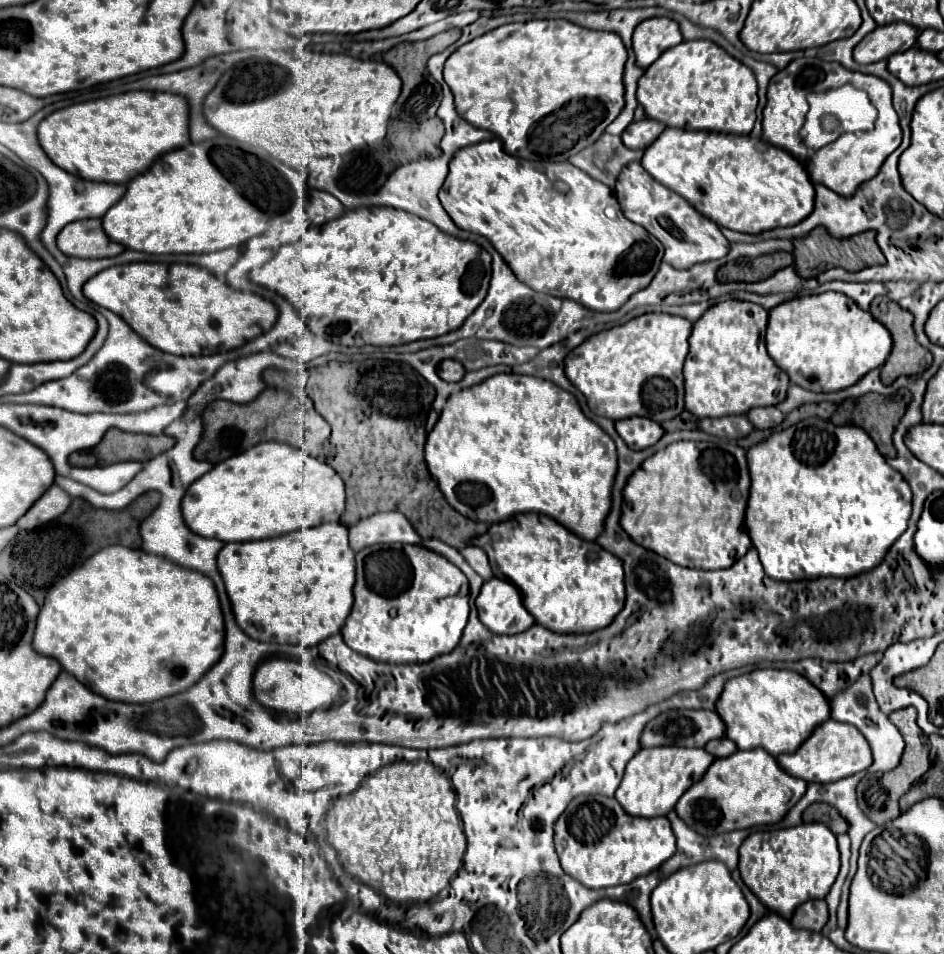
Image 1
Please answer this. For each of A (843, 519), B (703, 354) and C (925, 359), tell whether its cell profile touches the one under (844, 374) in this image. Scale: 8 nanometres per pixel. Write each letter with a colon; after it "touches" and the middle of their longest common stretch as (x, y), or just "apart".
A: apart
B: touches (769, 353)
C: touches (889, 333)

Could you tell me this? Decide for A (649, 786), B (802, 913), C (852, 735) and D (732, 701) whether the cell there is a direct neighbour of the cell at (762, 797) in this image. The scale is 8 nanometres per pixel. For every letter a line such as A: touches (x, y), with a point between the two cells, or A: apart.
A: touches (694, 783)
B: apart
C: touches (789, 773)
D: touches (759, 747)

